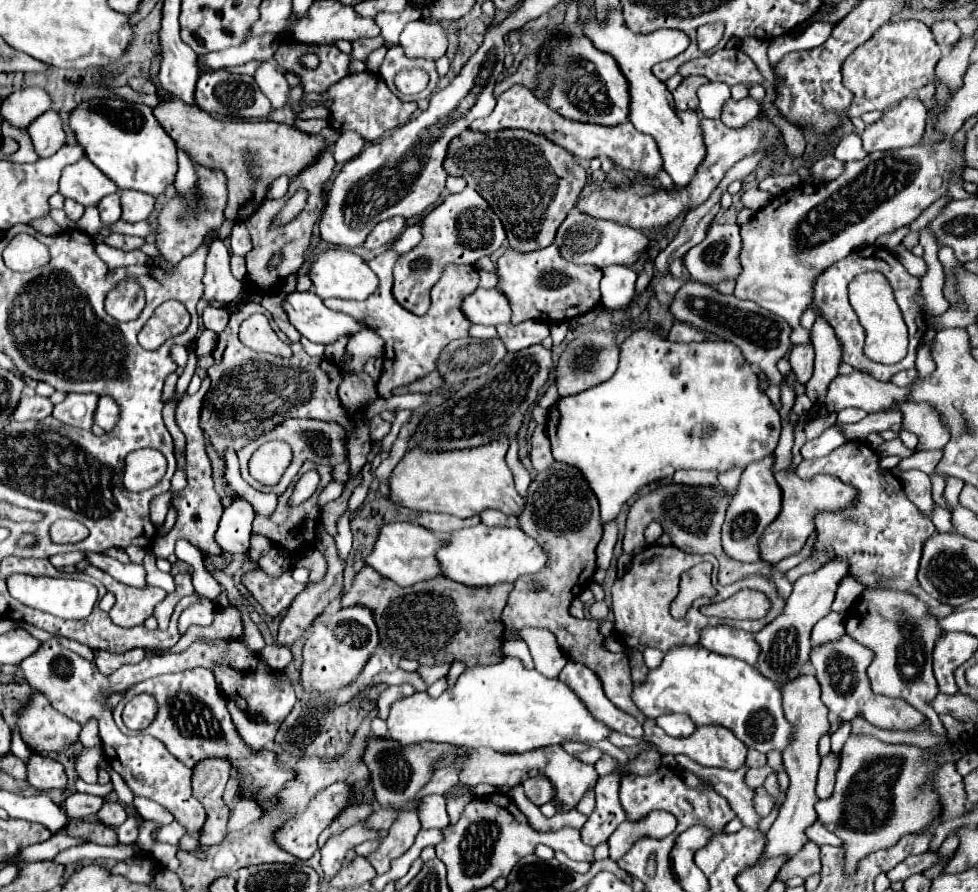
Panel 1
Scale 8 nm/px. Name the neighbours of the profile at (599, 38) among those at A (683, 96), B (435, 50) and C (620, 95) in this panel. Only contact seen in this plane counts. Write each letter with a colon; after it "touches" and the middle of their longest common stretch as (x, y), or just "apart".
A: touches (678, 108)
B: apart
C: touches (620, 69)

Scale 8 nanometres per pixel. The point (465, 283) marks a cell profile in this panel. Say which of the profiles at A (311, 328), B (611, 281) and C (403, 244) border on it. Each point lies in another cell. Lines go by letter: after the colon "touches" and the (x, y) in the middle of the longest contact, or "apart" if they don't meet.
A: touches (343, 313)
B: apart
C: touches (395, 250)

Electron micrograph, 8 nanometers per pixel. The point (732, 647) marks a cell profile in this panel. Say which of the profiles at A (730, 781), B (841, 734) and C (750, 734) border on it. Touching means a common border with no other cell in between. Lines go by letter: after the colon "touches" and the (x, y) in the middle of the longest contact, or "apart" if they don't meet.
A: apart
B: apart
C: touches (727, 656)

